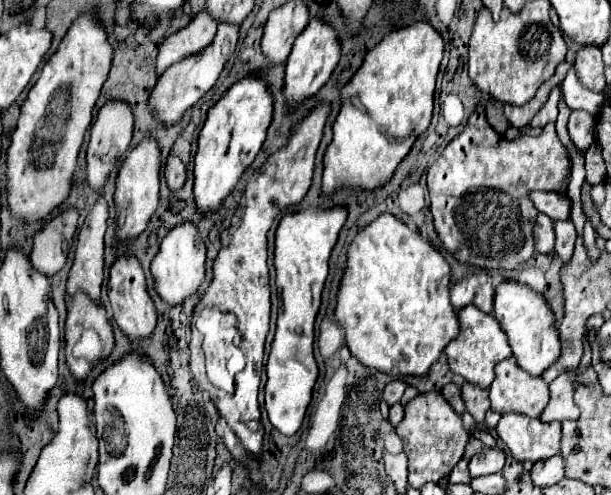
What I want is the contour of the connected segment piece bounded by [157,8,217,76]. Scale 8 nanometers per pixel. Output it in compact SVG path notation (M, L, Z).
M201 8L187 26L167 36L165 42L159 46L157 74L161 76L161 72L165 72L171 64L181 60L181 56L189 56L191 52L199 52L199 48L211 44L215 32L217 20L207 12L207 8Z

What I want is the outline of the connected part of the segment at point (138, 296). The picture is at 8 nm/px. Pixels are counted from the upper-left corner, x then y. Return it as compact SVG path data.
M133 252L121 254L109 272L109 300L113 308L113 318L119 324L119 328L131 338L131 342L137 342L145 336L149 336L157 324L157 308L147 292L147 282L145 282L145 272L141 268L141 262Z

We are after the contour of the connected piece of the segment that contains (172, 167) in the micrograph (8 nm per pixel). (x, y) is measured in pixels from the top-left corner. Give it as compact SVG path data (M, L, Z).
M169 156L167 166L165 166L165 180L167 180L167 186L169 186L171 190L183 188L185 180L187 180L187 168L185 168L185 164L181 162L181 158Z

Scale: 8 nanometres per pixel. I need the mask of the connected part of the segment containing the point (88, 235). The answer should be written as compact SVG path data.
M99 196L79 232L75 260L67 282L69 294L77 290L85 290L93 300L99 302L99 290L101 290L103 266L105 266L103 238L107 230L107 218L109 218L109 204L103 196Z

